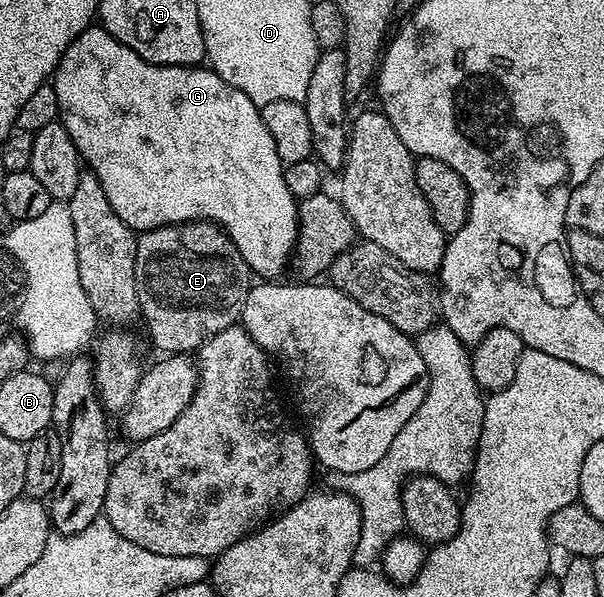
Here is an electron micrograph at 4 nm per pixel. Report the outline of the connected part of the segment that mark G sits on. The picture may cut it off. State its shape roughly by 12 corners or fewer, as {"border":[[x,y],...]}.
{"border":[[101,25],[52,76],[136,233],[219,224],[274,281],[299,200],[262,112]]}

